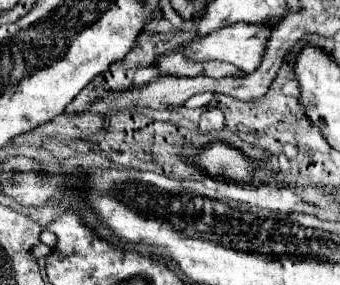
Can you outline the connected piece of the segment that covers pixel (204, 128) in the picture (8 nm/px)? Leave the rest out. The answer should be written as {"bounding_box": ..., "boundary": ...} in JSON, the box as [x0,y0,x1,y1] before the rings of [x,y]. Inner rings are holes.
{"bounding_box":[199,108,225,134],"boundary":[[[209,108],[209,110],[205,110],[205,112],[201,114],[199,130],[201,130],[203,134],[207,134],[207,132],[211,132],[211,130],[221,130],[223,126],[225,126],[225,122],[223,122],[223,114],[221,114],[221,110],[217,110],[217,108]]]}

